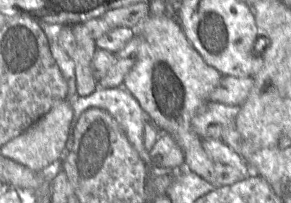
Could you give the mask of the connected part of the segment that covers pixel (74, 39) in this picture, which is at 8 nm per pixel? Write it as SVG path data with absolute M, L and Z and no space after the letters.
M79 23L63 25L58 43L74 62L77 95L87 96L94 92L98 87L91 70L91 61L97 49L95 40Z

